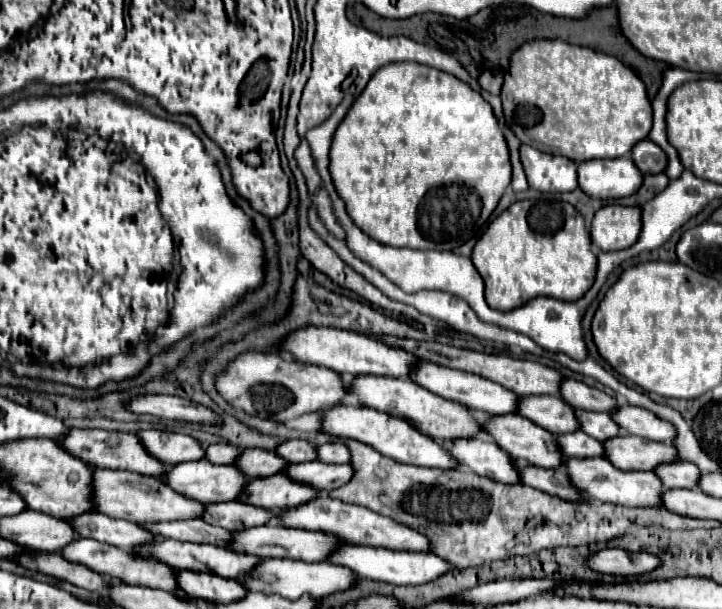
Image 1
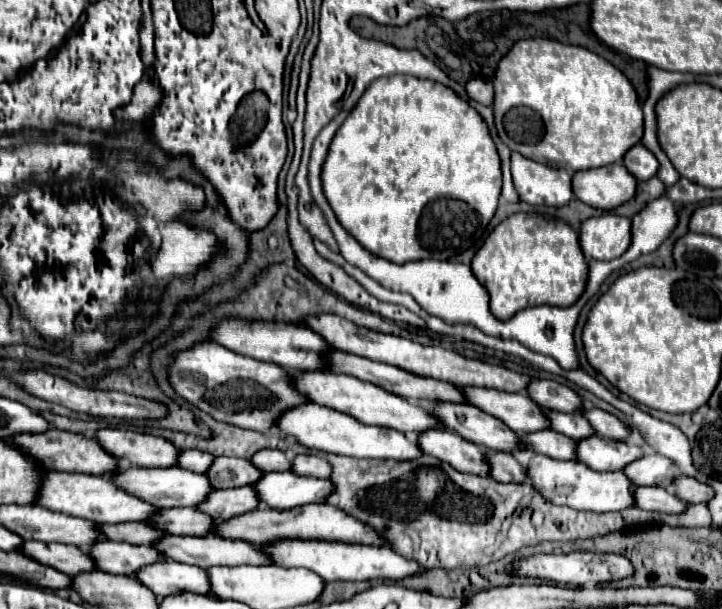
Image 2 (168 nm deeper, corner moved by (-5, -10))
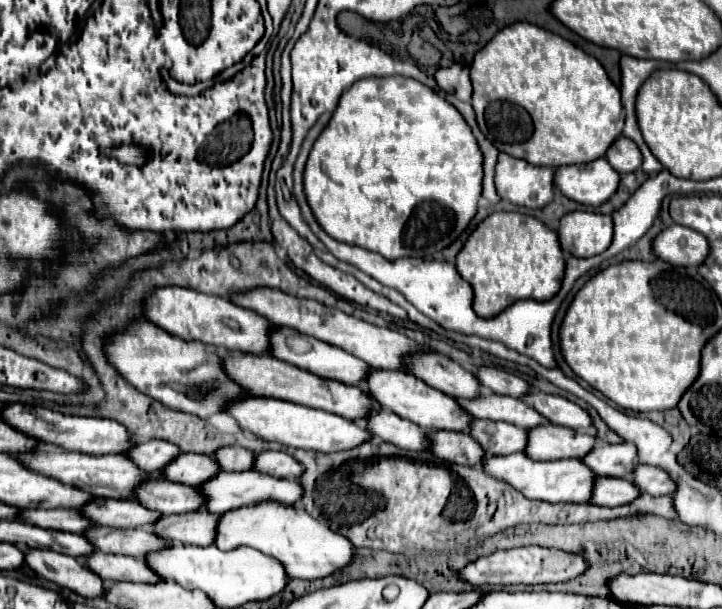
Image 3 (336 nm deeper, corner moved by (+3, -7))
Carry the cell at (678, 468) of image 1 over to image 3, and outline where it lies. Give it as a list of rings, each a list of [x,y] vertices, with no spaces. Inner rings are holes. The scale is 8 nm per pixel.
[[[598,444],[590,456],[582,456],[582,462],[598,474],[598,476],[614,476],[614,478],[630,478],[636,466],[636,450],[634,444]]]

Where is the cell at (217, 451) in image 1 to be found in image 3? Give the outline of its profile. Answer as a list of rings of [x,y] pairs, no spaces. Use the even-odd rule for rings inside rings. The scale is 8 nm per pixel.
[[[146,440],[134,442],[124,456],[130,458],[142,472],[156,472],[172,462],[178,454],[180,448],[166,440]]]

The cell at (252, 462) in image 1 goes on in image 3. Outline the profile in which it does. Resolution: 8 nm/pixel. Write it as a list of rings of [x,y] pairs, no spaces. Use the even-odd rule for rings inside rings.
[[[178,454],[166,468],[162,470],[162,476],[176,484],[190,484],[200,486],[214,474],[218,474],[220,468],[212,456],[202,454]]]

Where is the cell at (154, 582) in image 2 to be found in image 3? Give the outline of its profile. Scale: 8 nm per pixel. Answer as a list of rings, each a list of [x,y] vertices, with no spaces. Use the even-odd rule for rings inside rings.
[[[92,552],[86,558],[86,566],[92,572],[96,572],[104,582],[160,582],[160,578],[148,568],[148,564],[142,558]]]

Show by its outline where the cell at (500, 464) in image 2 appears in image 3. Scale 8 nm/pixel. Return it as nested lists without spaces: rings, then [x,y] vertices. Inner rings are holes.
[[[428,432],[428,452],[440,460],[476,466],[484,458],[484,450],[466,432]]]

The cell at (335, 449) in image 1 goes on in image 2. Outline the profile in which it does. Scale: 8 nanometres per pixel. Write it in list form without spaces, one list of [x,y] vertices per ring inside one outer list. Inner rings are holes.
[[[296,455],[292,471],[296,471],[298,475],[320,477],[320,479],[330,479],[330,475],[332,475],[330,463],[326,463],[326,459],[322,459],[322,457],[314,457],[314,455]]]

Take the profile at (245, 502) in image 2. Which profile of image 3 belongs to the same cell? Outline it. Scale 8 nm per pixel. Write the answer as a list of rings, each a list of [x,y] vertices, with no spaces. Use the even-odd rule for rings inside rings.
[[[146,480],[146,484],[138,484],[138,494],[134,490],[132,498],[148,510],[156,510],[160,514],[196,512],[204,504],[198,488],[174,484],[168,480]]]

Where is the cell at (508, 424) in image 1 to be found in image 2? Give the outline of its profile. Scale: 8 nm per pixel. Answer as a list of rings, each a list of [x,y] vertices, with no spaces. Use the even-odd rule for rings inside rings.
[[[438,403],[434,415],[448,427],[458,431],[464,439],[482,445],[490,451],[524,451],[524,443],[520,435],[510,431],[500,419],[486,415],[482,409],[474,405],[454,405],[454,403]]]

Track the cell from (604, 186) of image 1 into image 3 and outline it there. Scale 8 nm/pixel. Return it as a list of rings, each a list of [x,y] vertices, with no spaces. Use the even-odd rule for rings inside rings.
[[[598,158],[590,164],[574,164],[570,168],[558,168],[554,172],[554,186],[570,200],[600,206],[618,188],[618,172],[606,158]]]

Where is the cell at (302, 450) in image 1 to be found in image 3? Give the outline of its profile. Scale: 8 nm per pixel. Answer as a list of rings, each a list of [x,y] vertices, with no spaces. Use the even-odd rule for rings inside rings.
[[[224,446],[214,452],[214,460],[218,460],[218,466],[226,472],[242,472],[254,466],[254,452],[242,446]]]

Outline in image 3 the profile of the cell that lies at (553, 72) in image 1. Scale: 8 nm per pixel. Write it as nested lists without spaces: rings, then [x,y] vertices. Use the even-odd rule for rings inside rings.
[[[528,22],[502,28],[470,66],[472,108],[482,134],[500,150],[534,166],[558,168],[566,164],[582,164],[602,158],[610,144],[622,134],[624,114],[620,90],[610,82],[602,64],[576,48],[572,42],[542,30]]]

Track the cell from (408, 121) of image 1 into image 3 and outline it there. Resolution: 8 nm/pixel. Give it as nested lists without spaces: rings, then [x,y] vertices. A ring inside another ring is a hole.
[[[386,76],[386,78],[358,80],[340,96],[334,116],[330,118],[330,122],[314,142],[312,152],[308,156],[308,162],[304,168],[304,192],[306,192],[306,200],[310,200],[310,206],[314,208],[314,218],[318,218],[322,228],[326,228],[326,232],[330,232],[334,240],[342,240],[344,244],[358,244],[360,248],[386,256],[386,260],[396,260],[404,256],[424,258],[450,246],[464,232],[468,222],[474,218],[478,198],[482,194],[482,176],[484,176],[482,152],[476,144],[476,138],[470,132],[470,126],[464,122],[460,112],[452,104],[448,104],[444,98],[440,98],[434,90],[430,90],[428,86],[416,80],[410,80],[404,76]]]

